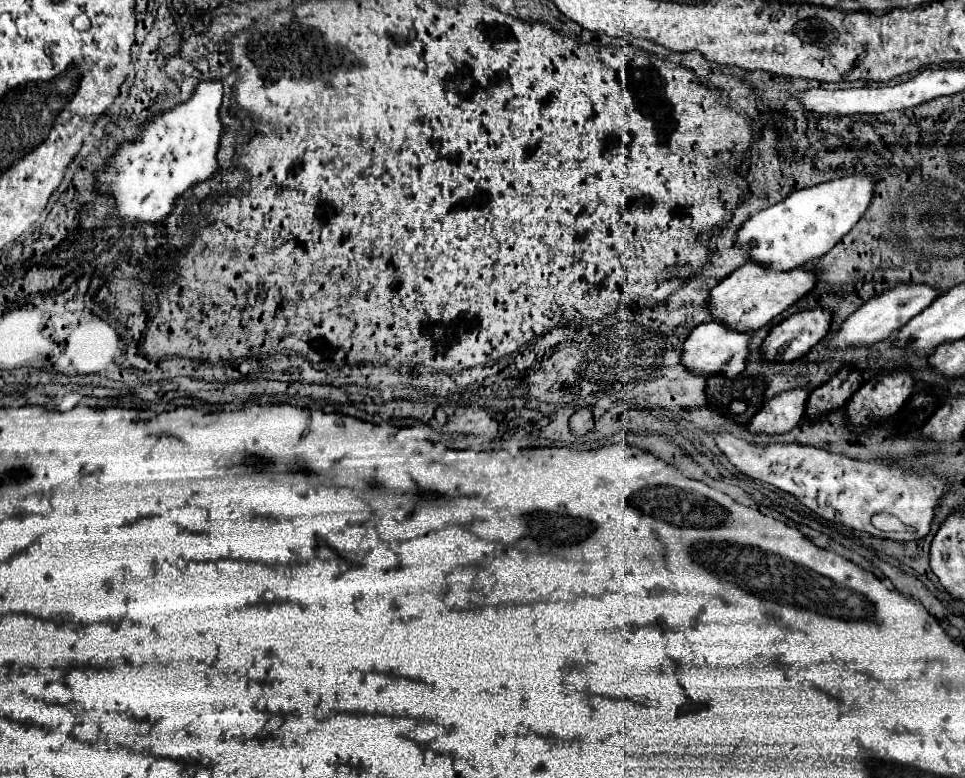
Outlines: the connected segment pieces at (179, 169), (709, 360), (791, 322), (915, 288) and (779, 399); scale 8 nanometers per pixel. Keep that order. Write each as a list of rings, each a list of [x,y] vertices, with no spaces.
[[[219,81],[199,83],[187,103],[155,115],[155,119],[143,127],[141,137],[121,145],[107,169],[97,173],[99,191],[115,197],[117,215],[121,215],[123,221],[163,221],[179,193],[213,177],[219,169],[215,153],[223,129],[219,123],[221,97],[223,85]]]
[[[705,321],[701,325],[697,325],[691,335],[687,337],[685,345],[683,345],[683,355],[681,355],[681,363],[691,369],[693,373],[721,373],[721,365],[725,359],[725,373],[729,377],[739,375],[745,369],[747,357],[749,357],[749,345],[751,345],[751,337],[753,333],[735,333],[735,329],[727,329],[727,325],[719,325],[719,321]]]
[[[825,307],[805,309],[777,323],[763,341],[763,357],[769,361],[793,361],[819,343],[831,327],[831,311]]]
[[[899,283],[895,287],[889,287],[889,289],[881,291],[879,295],[871,297],[851,317],[847,317],[841,331],[835,335],[835,339],[831,343],[835,347],[847,347],[847,345],[859,345],[859,343],[871,345],[881,339],[887,339],[893,331],[901,329],[909,319],[913,319],[917,313],[921,313],[925,307],[929,307],[939,295],[941,295],[939,287],[923,285],[923,283]]]
[[[787,389],[775,395],[763,405],[763,409],[753,417],[749,429],[763,433],[787,433],[791,431],[805,415],[807,397],[811,389]]]

